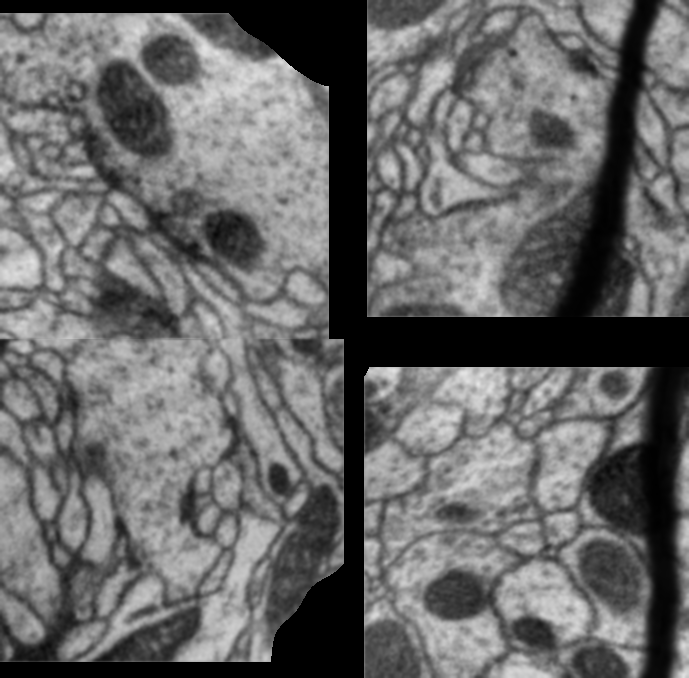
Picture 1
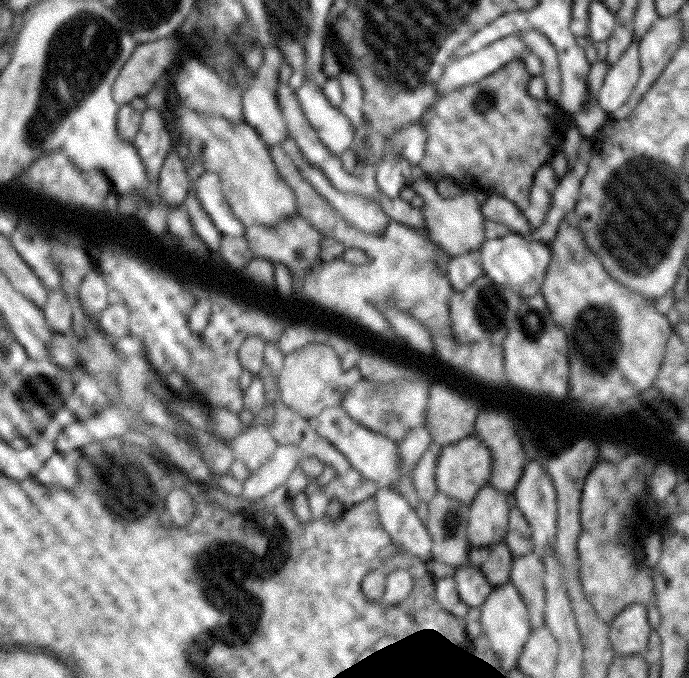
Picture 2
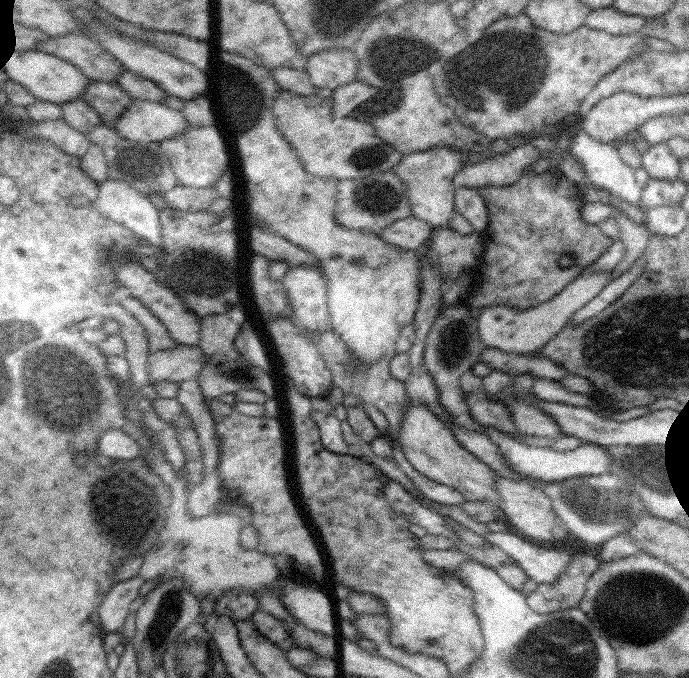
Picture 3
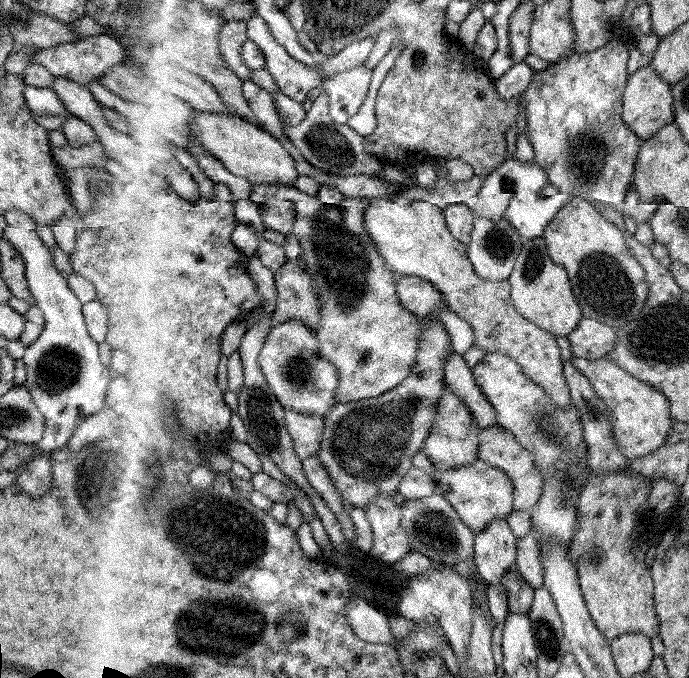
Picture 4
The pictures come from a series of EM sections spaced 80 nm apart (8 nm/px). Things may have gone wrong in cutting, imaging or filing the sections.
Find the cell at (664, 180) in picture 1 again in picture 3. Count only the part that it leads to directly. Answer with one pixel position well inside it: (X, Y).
(536, 463)

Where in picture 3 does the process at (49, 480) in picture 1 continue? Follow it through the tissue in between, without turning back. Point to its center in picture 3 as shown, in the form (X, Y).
(434, 491)

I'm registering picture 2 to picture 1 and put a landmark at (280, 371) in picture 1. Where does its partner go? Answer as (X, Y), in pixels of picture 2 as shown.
(65, 350)

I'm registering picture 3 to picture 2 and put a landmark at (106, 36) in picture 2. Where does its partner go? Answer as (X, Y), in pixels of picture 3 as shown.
(579, 634)

